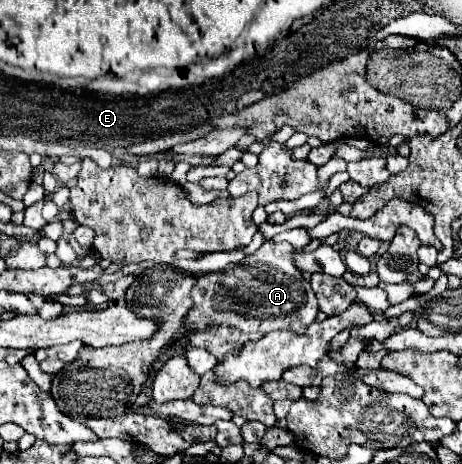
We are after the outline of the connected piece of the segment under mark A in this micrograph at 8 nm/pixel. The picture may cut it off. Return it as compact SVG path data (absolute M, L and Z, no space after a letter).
M267 240L243 262L201 276L191 290L193 306L187 312L179 334L193 348L205 348L221 362L229 352L237 352L245 342L257 340L271 330L293 328L293 332L303 332L315 322L319 308L309 282L293 266L291 252L291 244Z

